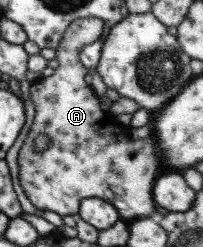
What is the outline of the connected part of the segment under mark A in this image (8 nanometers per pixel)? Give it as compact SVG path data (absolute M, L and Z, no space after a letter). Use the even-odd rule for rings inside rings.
M79 18L73 20L62 35L55 48L58 67L54 76L46 76L32 82L30 98L36 110L33 124L18 153L18 179L26 196L36 209L54 212L60 217L78 214L83 198L101 198L110 202L120 219L143 219L157 217L159 209L153 197L154 182L164 172L162 158L158 158L158 146L153 137L133 139L130 127L120 126L118 121L108 122L114 115L102 110L99 97L86 83L84 76L91 72L80 60L79 52L83 46L95 43L102 34L104 21L101 18ZM40 134L47 134L50 146L43 152L34 150L34 139Z

